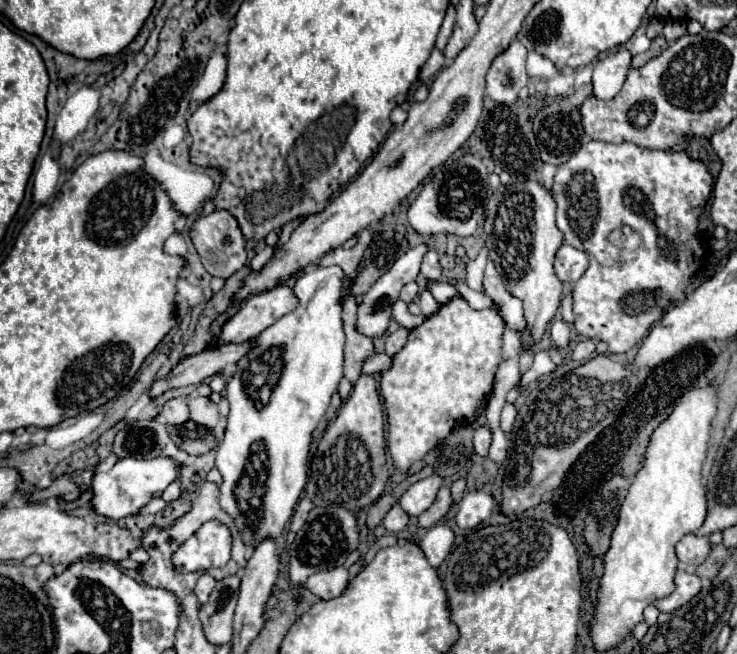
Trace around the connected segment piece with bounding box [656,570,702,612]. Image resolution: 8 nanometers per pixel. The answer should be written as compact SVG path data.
M678 570L674 582L676 582L676 590L668 598L662 598L656 602L656 608L660 612L672 612L672 610L688 604L702 588L700 578L696 574L688 574L684 570Z

